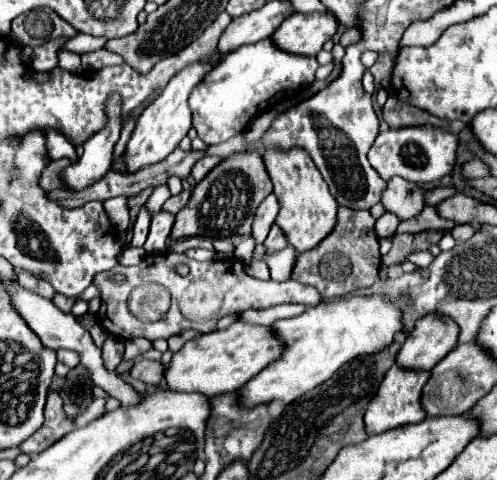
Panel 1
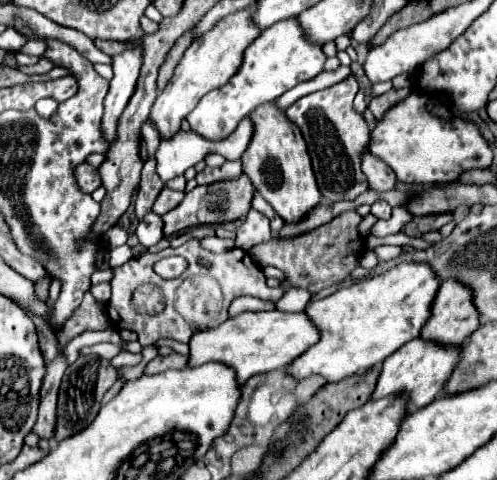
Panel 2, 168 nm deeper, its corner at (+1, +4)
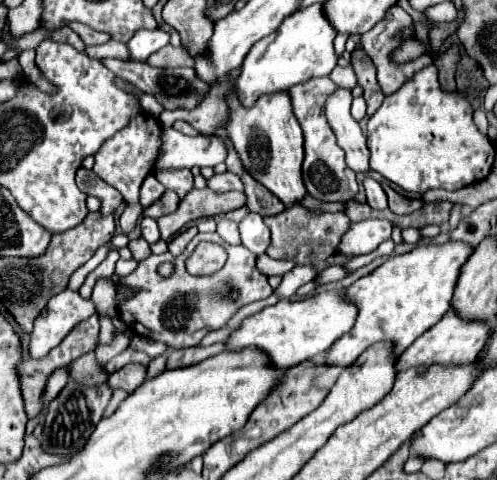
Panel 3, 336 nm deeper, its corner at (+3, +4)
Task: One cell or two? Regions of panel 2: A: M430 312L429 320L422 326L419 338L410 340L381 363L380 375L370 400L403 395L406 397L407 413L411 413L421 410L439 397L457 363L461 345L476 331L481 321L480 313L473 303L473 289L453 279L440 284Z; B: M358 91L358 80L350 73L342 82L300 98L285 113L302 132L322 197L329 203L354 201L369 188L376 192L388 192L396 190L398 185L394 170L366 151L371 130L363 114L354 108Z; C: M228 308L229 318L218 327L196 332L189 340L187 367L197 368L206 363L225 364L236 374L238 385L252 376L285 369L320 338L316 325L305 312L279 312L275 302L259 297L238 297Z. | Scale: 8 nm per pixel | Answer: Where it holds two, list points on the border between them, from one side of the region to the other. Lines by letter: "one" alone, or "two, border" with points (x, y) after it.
A: two, border (419, 338), (433, 341), (442, 346), (460, 346)
B: two, border (365, 150), (362, 152), (360, 166), (369, 187)
C: two, border (274, 309), (243, 311), (229, 318)

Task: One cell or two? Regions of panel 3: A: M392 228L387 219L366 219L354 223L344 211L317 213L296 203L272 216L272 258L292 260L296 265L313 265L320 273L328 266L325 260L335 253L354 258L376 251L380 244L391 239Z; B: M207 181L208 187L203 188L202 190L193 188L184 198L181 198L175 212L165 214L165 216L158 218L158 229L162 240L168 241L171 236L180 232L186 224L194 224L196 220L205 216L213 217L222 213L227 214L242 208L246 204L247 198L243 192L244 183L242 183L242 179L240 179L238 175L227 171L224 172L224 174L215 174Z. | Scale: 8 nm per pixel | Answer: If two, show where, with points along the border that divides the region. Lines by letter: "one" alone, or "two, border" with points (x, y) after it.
A: two, border (351, 222), (347, 230), (339, 238), (336, 246), (337, 252)
B: two, border (208, 187), (216, 191), (242, 191)

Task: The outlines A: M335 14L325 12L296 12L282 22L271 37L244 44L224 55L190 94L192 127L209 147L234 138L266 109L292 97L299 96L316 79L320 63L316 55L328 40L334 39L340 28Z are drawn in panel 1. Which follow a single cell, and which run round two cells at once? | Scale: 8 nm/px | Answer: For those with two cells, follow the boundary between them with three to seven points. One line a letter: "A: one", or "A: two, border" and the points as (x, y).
A: two, border (271, 37), (282, 49), (302, 55), (315, 56)

